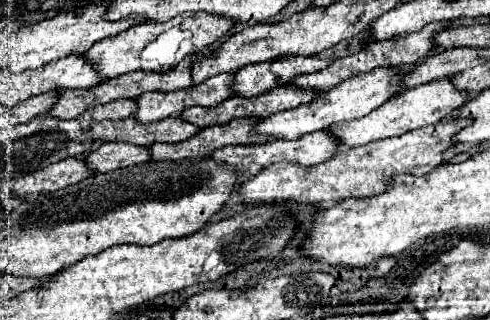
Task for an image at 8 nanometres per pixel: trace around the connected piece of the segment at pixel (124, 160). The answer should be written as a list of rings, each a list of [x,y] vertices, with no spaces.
[[[107,142],[99,150],[87,154],[87,164],[93,172],[113,172],[119,168],[145,164],[151,160],[149,146],[137,146],[129,142]]]

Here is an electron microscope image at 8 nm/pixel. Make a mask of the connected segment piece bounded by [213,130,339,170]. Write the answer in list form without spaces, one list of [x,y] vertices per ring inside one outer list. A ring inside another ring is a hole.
[[[319,130],[319,132],[311,132],[311,136],[301,136],[297,140],[271,140],[271,142],[255,144],[255,146],[227,146],[227,148],[215,150],[213,160],[239,166],[239,170],[245,170],[249,164],[259,164],[265,168],[265,166],[269,166],[273,162],[281,162],[281,160],[297,162],[303,166],[313,166],[313,164],[329,160],[337,152],[337,148],[339,148],[337,138],[329,130]]]

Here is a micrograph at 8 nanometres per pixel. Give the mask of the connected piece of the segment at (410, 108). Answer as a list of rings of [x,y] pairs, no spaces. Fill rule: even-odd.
[[[445,76],[445,78],[433,80],[431,84],[409,88],[401,96],[395,96],[387,104],[375,108],[371,114],[367,114],[359,120],[351,120],[347,124],[337,124],[335,128],[331,128],[331,132],[339,132],[339,136],[343,136],[343,148],[363,146],[363,144],[369,144],[369,142],[375,142],[375,140],[403,136],[405,132],[411,132],[415,128],[429,126],[429,124],[447,120],[451,116],[457,116],[457,112],[469,100],[471,100],[471,94],[457,90],[455,84],[451,82],[451,76]]]

